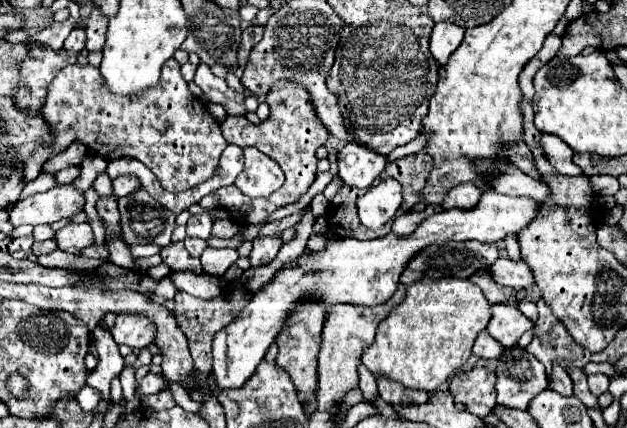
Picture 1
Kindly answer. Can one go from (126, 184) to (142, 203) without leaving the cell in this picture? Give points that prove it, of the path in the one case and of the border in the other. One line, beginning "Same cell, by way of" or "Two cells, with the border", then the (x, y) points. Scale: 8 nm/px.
Two cells, with the border (118, 198), (132, 196), (134, 192), (137, 192), (141, 188)

